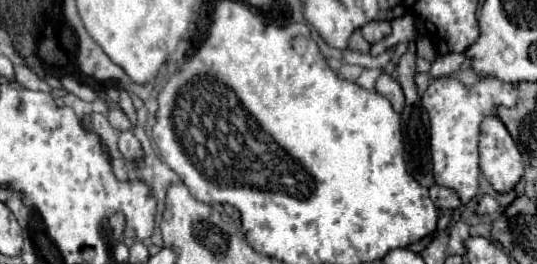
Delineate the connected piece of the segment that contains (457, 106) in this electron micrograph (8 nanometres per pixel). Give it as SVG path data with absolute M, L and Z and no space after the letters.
M439 77L423 93L421 105L427 109L431 121L431 163L435 183L453 189L463 205L467 205L479 193L481 171L477 143L481 121L489 115L495 115L495 109L499 105L513 107L517 105L517 101L519 101L517 87L497 77L483 77L471 89L467 89L459 79Z

